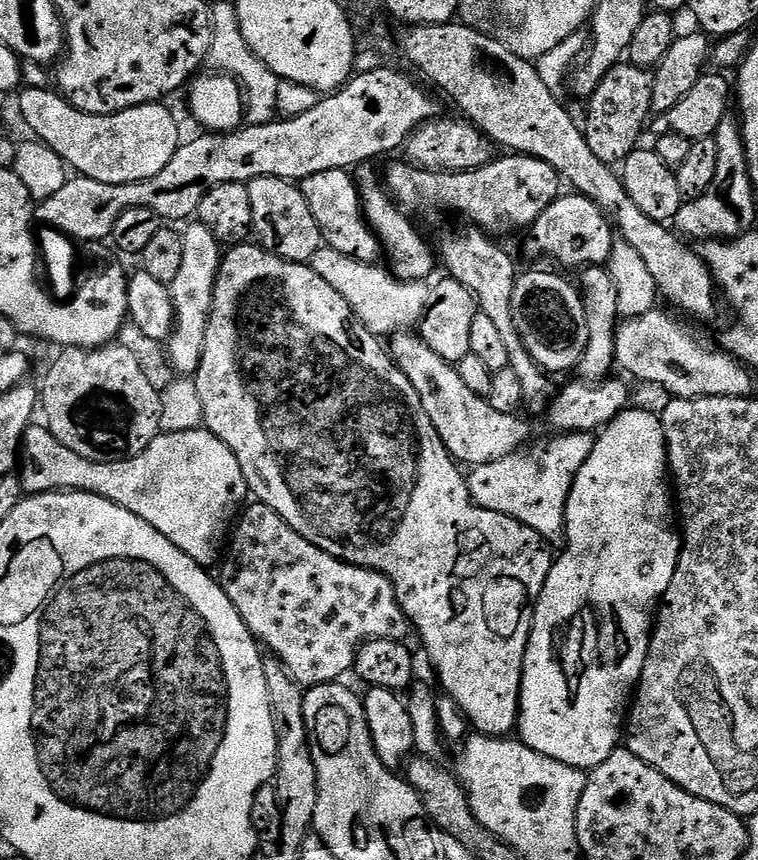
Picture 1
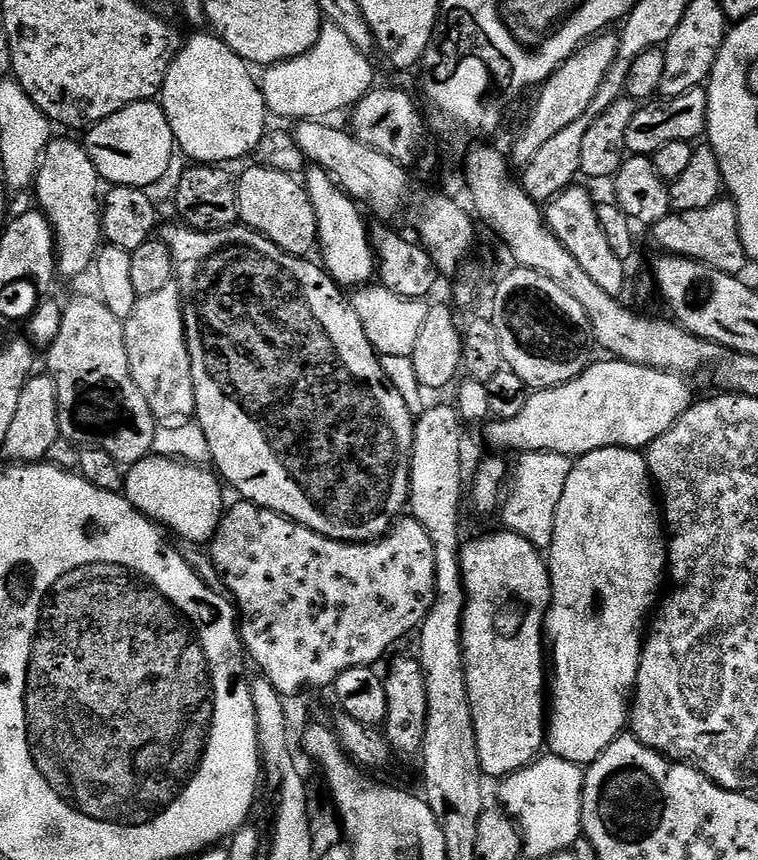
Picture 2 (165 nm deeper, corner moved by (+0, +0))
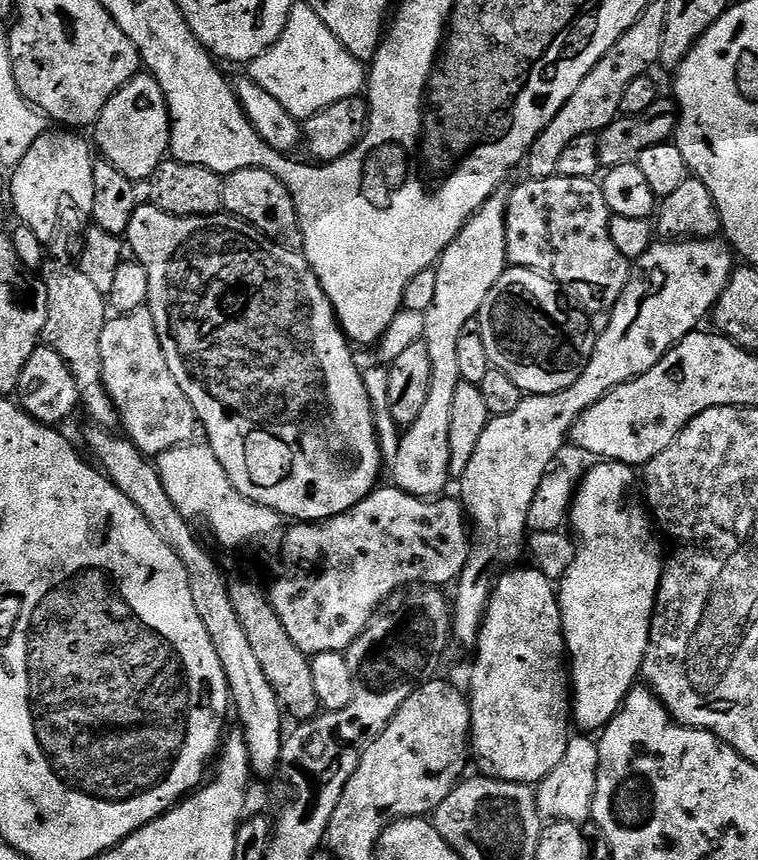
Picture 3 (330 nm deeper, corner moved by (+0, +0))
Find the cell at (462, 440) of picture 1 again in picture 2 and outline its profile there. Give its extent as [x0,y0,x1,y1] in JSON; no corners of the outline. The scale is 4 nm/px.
[484,358,694,458]

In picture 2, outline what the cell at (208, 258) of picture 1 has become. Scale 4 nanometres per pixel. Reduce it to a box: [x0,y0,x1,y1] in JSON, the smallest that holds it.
[124,282,196,422]

